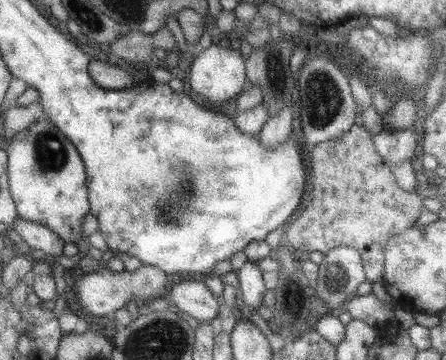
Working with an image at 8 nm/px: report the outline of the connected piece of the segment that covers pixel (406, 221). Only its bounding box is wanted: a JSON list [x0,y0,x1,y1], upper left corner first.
[284,123,424,283]

